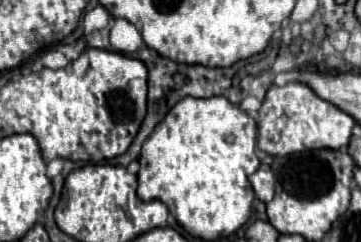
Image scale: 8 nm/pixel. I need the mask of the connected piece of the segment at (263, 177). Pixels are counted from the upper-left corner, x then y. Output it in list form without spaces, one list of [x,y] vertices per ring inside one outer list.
[[[260,164],[260,168],[250,176],[250,182],[252,182],[256,196],[262,202],[272,200],[272,196],[275,195],[276,176],[268,164]]]

